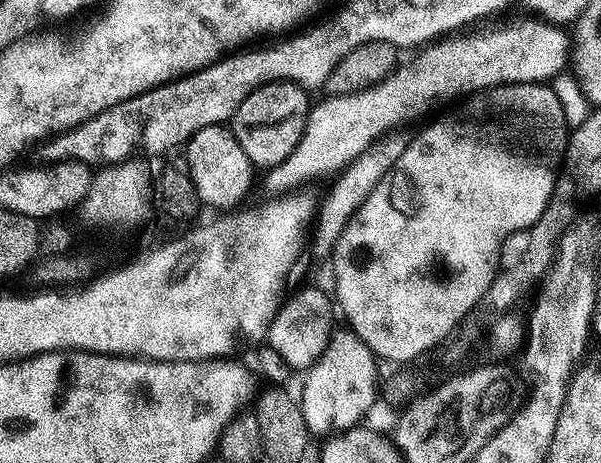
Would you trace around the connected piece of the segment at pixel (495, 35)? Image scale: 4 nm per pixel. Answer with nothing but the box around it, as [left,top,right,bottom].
[265,16,571,196]

